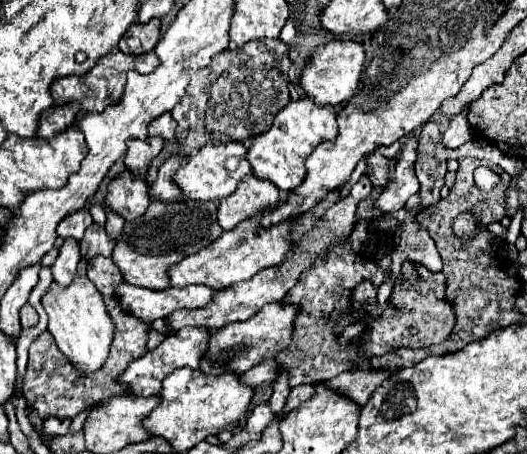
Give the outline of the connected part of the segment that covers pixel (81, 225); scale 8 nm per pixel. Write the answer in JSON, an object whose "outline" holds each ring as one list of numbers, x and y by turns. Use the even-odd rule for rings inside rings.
{"outline":[[77,210,77,214,69,214,69,218,65,218,65,222,61,222,57,226,57,234,61,238,73,238,77,242,83,240,85,230,93,224,93,218,87,210]]}

